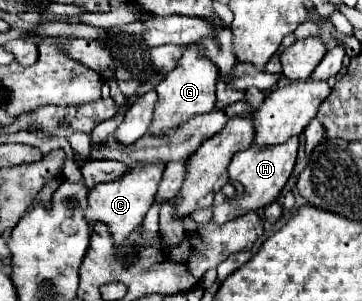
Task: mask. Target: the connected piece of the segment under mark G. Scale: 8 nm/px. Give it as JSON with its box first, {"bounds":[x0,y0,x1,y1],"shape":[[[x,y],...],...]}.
{"bounds":[148,45,218,137],"shape":[[[188,45],[180,65],[168,73],[168,77],[164,81],[158,83],[156,93],[158,93],[158,103],[154,109],[154,121],[148,129],[148,133],[152,137],[166,137],[172,129],[184,125],[186,121],[190,121],[194,115],[202,115],[202,113],[210,113],[216,105],[216,79],[218,79],[218,69],[216,65],[202,57],[196,45]]]}

